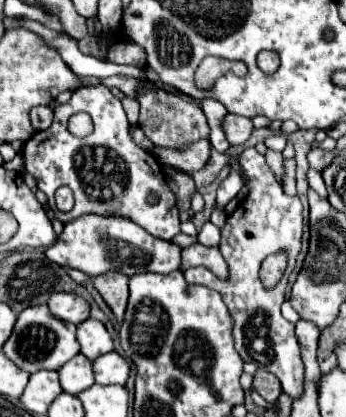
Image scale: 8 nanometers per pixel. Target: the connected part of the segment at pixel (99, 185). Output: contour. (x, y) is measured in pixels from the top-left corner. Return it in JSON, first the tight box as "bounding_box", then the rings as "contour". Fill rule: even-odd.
{"bounding_box":[23,85,179,241],"contour":[[[105,85],[79,87],[67,103],[55,107],[55,121],[47,131],[35,133],[23,145],[25,171],[37,181],[37,189],[47,195],[51,211],[61,223],[69,223],[81,215],[121,215],[143,227],[153,237],[171,241],[179,233],[179,209],[173,191],[169,189],[163,167],[159,161],[143,151],[129,135],[129,121],[123,105]],[[79,111],[93,117],[95,131],[85,139],[77,139],[67,131],[67,119]],[[67,185],[75,195],[75,207],[69,213],[61,213],[55,207],[53,193],[57,187]],[[149,195],[157,195],[155,203],[149,203]]]}

